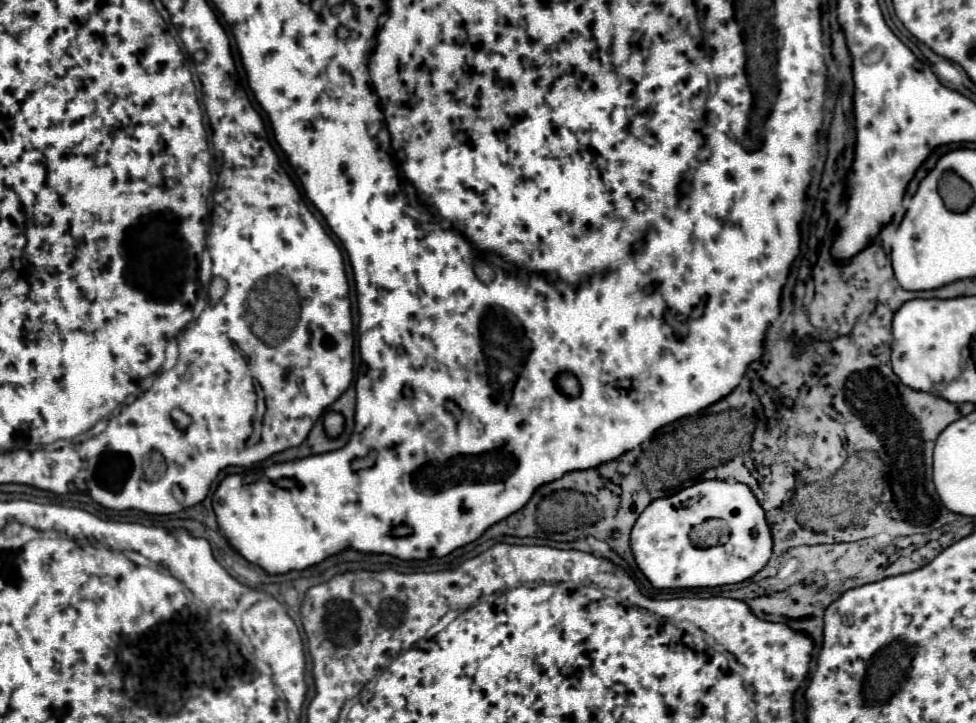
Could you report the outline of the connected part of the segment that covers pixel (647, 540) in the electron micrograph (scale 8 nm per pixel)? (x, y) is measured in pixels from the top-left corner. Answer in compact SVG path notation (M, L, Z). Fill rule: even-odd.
M704 480L690 488L676 492L674 496L654 500L636 520L632 528L632 536L630 536L630 546L632 546L632 554L634 554L638 568L644 572L644 576L650 580L654 588L706 588L706 586L714 588L714 586L736 584L736 582L748 580L756 572L760 572L770 560L772 536L764 518L764 510L746 484L740 484L734 480ZM708 518L726 520L730 528L730 538L726 544L712 546L706 550L694 550L688 538L688 532L694 524L700 524Z

